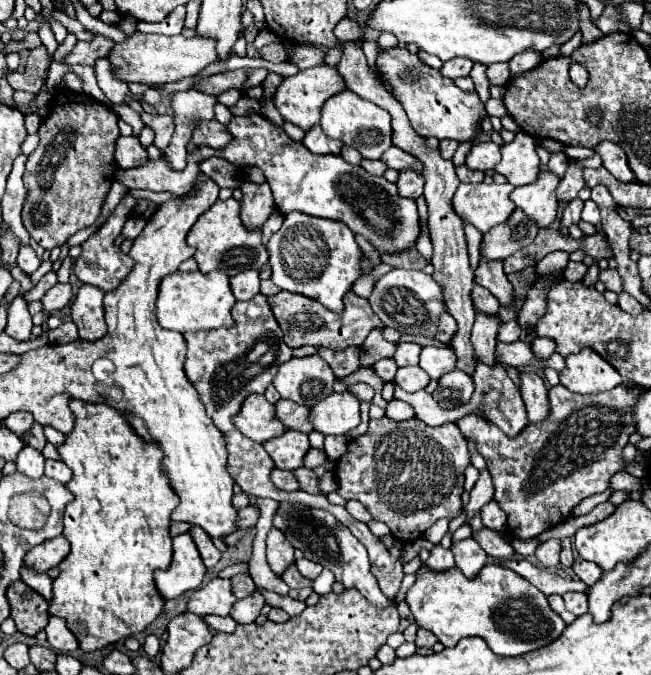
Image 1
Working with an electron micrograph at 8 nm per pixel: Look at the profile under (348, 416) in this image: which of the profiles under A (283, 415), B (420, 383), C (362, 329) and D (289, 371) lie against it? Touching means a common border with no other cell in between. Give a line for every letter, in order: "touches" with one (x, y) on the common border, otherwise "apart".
A: touches (309, 419)
B: apart
C: apart
D: touches (323, 399)

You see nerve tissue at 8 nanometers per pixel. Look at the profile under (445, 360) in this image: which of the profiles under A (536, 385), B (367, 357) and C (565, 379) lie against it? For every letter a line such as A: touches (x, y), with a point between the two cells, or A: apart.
A: apart
B: apart
C: apart

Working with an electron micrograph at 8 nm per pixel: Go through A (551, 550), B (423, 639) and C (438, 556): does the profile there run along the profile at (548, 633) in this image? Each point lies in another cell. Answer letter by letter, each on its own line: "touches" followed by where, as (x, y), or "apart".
A: apart
B: touches (431, 633)
C: touches (439, 570)

